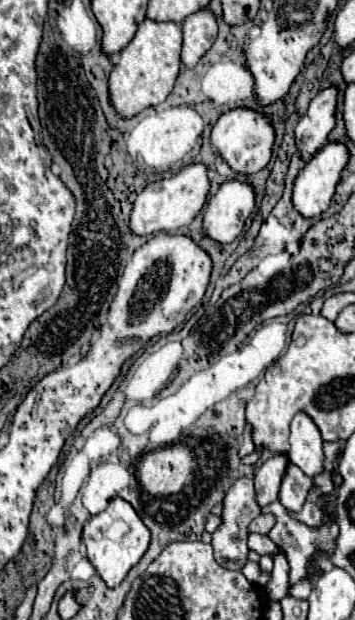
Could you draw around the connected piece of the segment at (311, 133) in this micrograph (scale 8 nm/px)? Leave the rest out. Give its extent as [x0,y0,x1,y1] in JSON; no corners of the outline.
[294,86,336,162]

